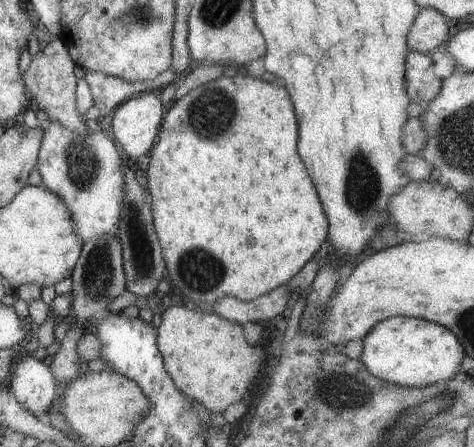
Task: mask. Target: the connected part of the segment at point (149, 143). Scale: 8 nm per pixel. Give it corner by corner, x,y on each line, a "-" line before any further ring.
145,92
132,97
112,112
114,139
132,159
151,154
166,114
159,95

